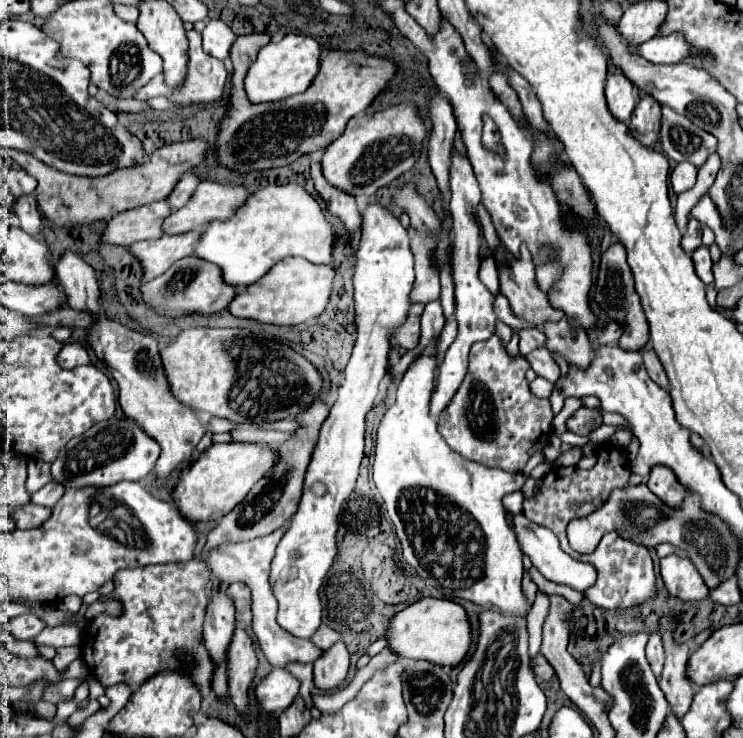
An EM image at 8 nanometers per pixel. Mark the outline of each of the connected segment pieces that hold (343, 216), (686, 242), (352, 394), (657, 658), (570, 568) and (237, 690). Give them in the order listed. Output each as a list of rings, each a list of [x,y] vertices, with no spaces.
[[[313,163],[311,165],[311,177],[315,181],[315,189],[319,193],[319,197],[325,201],[327,205],[327,211],[335,217],[339,217],[347,229],[347,241],[353,243],[359,239],[361,235],[361,213],[357,211],[357,205],[355,205],[355,199],[335,187],[331,187],[323,173],[321,173],[321,165],[319,163]]]
[[[689,219],[687,233],[681,239],[681,247],[685,253],[693,253],[701,245],[701,223],[697,219]]]
[[[369,205],[363,211],[363,235],[355,257],[353,287],[357,343],[351,361],[343,371],[345,379],[339,387],[339,397],[331,407],[329,417],[323,421],[319,443],[305,475],[299,509],[277,545],[275,559],[271,561],[271,589],[279,603],[277,623],[295,637],[311,637],[321,625],[319,589],[337,557],[337,515],[341,505],[353,493],[359,475],[359,463],[363,459],[365,413],[375,405],[379,383],[387,373],[391,333],[395,327],[405,323],[411,307],[409,293],[415,277],[413,253],[409,249],[407,231],[401,227],[399,217],[381,205]]]
[[[651,633],[649,635],[649,643],[647,643],[647,661],[651,665],[651,669],[655,671],[657,679],[661,677],[661,669],[665,663],[665,651],[661,645],[661,635],[659,633]]]
[[[521,513],[513,515],[513,525],[515,525],[515,533],[517,533],[517,541],[523,549],[523,553],[527,553],[531,557],[531,563],[539,569],[539,573],[557,583],[557,585],[567,585],[579,593],[585,595],[587,589],[591,589],[595,585],[595,579],[597,579],[597,571],[591,563],[583,563],[583,561],[575,561],[571,559],[571,555],[567,555],[565,551],[561,551],[559,547],[559,541],[555,539],[555,535],[547,529],[547,527],[541,527],[541,525],[535,525],[531,521],[527,521]]]
[[[237,625],[235,635],[231,637],[231,647],[227,649],[227,687],[239,713],[245,713],[247,709],[247,691],[255,677],[255,669],[257,657],[253,641],[247,635],[247,631],[241,625]]]

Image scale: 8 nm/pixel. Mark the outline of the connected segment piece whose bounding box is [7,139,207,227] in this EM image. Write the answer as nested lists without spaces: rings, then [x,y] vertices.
[[[191,139],[187,143],[173,143],[167,147],[161,147],[153,155],[147,157],[143,165],[131,167],[131,169],[119,169],[111,175],[89,179],[89,177],[75,177],[61,173],[53,167],[43,165],[39,159],[35,159],[31,153],[23,151],[7,151],[7,155],[29,175],[37,179],[37,203],[39,211],[53,221],[53,227],[65,227],[75,223],[93,223],[99,219],[109,219],[121,211],[135,209],[139,205],[153,203],[157,199],[167,199],[167,195],[173,191],[179,177],[187,171],[197,167],[207,153],[207,143],[203,139]]]

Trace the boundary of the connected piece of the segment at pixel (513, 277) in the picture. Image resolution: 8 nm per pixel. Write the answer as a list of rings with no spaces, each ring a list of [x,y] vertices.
[[[521,247],[521,259],[507,253],[507,263],[509,267],[499,269],[499,293],[509,299],[513,313],[537,329],[545,323],[561,321],[563,311],[555,311],[547,299],[547,293],[543,293],[535,283],[535,267],[531,265],[527,247]]]

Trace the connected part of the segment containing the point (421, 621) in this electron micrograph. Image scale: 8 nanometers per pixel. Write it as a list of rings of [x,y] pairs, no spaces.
[[[425,597],[417,603],[411,603],[389,621],[389,629],[385,631],[387,649],[405,659],[425,659],[439,665],[455,667],[459,665],[471,645],[471,629],[467,621],[467,613],[461,605],[447,599]]]

